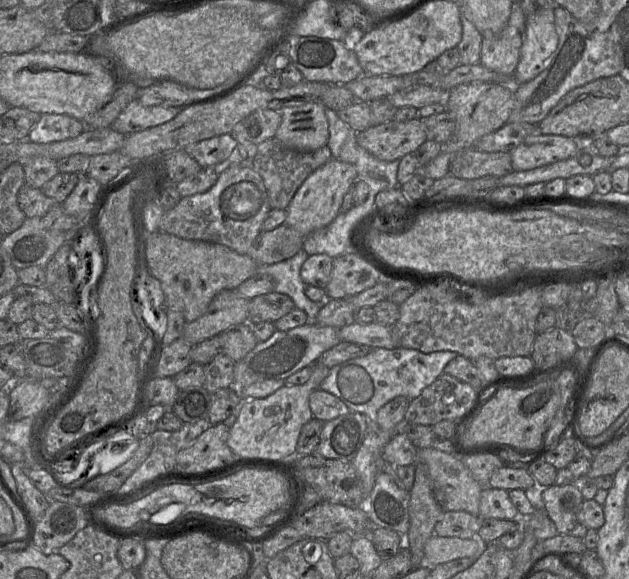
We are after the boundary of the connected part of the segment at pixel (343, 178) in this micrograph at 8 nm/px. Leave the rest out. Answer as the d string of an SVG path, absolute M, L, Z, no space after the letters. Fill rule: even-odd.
M332 158L313 171L298 188L286 209L285 224L304 238L326 227L339 214L344 195L356 181L357 171L354 165Z

